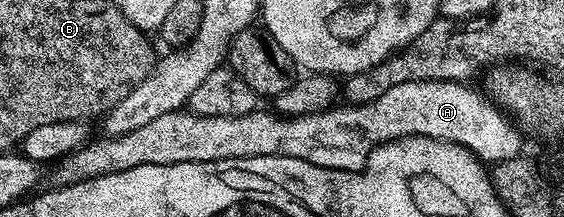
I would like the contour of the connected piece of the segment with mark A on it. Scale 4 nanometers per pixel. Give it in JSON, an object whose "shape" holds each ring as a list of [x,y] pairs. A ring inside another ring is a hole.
{"shape":[[[412,80],[411,82],[399,82],[399,86],[391,86],[391,90],[387,90],[387,94],[379,94],[379,98],[375,98],[370,104],[350,104],[346,103],[345,108],[337,108],[338,106],[330,106],[322,112],[306,112],[303,116],[284,116],[274,114],[272,111],[261,112],[262,110],[254,110],[243,114],[242,116],[198,116],[192,110],[176,110],[159,114],[159,118],[152,119],[145,126],[139,126],[137,130],[131,130],[122,136],[111,136],[108,138],[100,138],[92,144],[86,143],[77,149],[76,152],[69,153],[52,169],[53,184],[60,186],[62,184],[74,184],[75,182],[83,182],[90,180],[96,176],[103,174],[111,174],[112,172],[122,172],[123,170],[131,170],[131,166],[147,166],[148,164],[174,164],[175,162],[211,162],[212,160],[226,160],[227,158],[239,158],[240,156],[295,156],[303,158],[317,166],[324,168],[344,168],[346,172],[356,172],[364,169],[369,156],[373,153],[373,149],[386,144],[389,140],[399,140],[403,136],[430,136],[436,140],[446,140],[449,144],[461,144],[464,148],[469,149],[478,160],[482,162],[500,162],[502,160],[516,160],[522,155],[521,152],[521,132],[522,129],[484,91],[469,88],[468,83],[460,80]]]}

